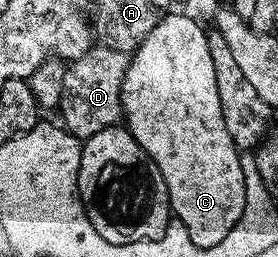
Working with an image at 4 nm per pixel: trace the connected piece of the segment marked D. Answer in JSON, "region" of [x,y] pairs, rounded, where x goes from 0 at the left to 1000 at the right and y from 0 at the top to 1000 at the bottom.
{"region":[[[345,167],[313,210],[252,237],[230,272],[230,315],[205,416],[227,447],[223,494],[306,549],[360,506],[410,498],[439,471],[442,319],[468,249],[468,214]]]}

